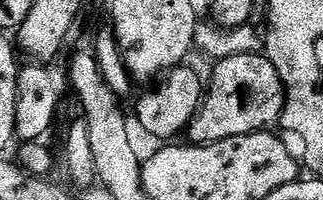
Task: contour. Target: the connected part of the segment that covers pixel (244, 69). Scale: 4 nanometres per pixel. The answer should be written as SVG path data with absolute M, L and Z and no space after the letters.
M261 53L236 55L219 61L214 67L210 82L208 78L202 108L188 127L191 143L208 146L232 136L256 134L273 127L270 125L281 119L282 109L286 107L286 90L269 58Z

